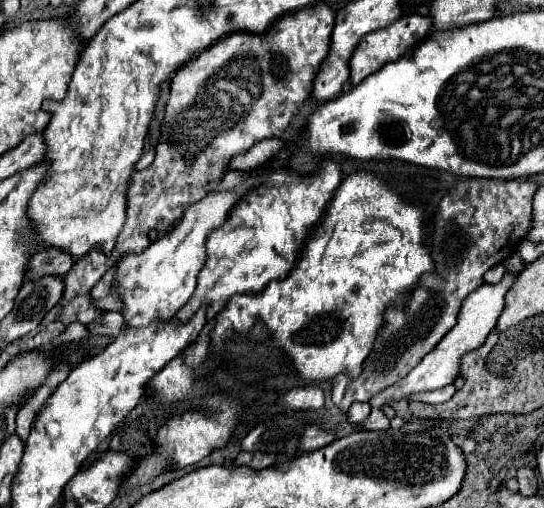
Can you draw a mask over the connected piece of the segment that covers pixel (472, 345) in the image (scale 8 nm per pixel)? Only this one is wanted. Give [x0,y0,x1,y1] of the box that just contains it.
[369,272,517,408]

